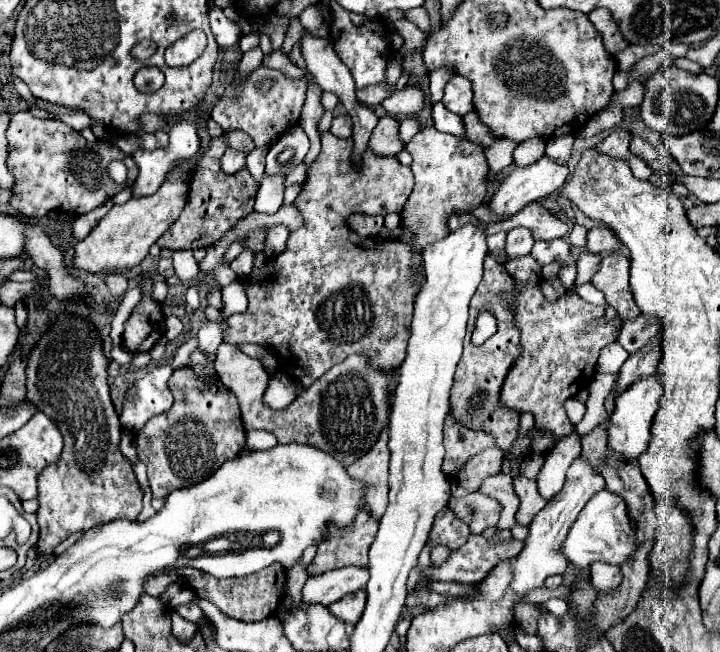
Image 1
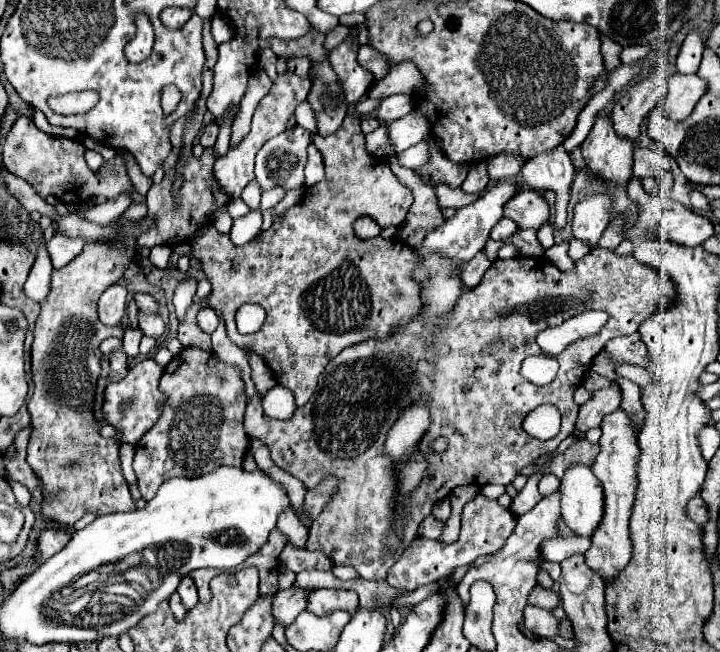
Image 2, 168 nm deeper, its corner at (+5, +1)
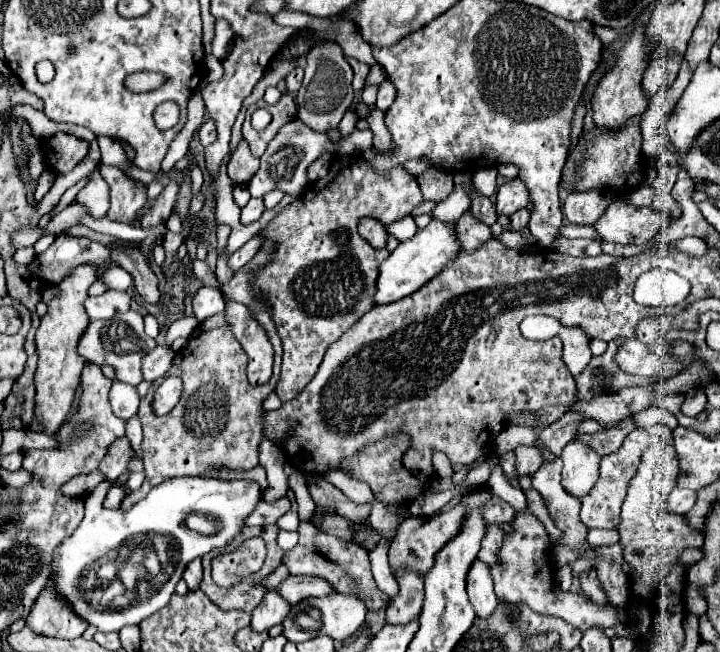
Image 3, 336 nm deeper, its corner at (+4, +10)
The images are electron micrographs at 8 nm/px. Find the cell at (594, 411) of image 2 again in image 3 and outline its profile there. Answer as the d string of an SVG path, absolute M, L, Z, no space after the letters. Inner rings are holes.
M568 412L560 422L548 426L548 430L542 430L538 434L538 442L544 444L548 450L552 450L556 456L562 454L564 446L576 438L578 426L584 422L584 416L578 412Z

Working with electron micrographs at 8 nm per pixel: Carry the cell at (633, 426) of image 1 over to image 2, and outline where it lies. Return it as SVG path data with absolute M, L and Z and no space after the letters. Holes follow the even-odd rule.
M623 409L613 411L607 415L601 423L601 451L593 463L593 473L599 477L603 485L603 495L605 495L605 515L603 515L603 525L595 529L593 543L589 551L585 553L587 565L605 575L605 573L617 573L623 571L629 559L633 557L633 543L631 543L631 533L629 533L629 517L633 509L633 499L635 499L635 487L637 487L637 475L635 475L635 465L637 465L637 455L639 455L639 445L637 445L637 435L633 429L633 423L629 415Z

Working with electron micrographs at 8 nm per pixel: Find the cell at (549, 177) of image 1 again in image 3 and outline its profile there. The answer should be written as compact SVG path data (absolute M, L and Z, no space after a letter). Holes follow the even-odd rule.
M432 218L432 222L426 228L418 230L414 238L400 242L398 248L382 262L380 276L378 276L376 304L390 304L420 290L426 282L438 276L452 260L456 260L460 248L462 244L458 238L456 222L444 222L444 220Z

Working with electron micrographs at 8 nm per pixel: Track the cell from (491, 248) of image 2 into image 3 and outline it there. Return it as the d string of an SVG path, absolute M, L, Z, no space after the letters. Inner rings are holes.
M524 208L524 210L518 210L516 214L510 216L510 230L520 230L520 228L526 228L530 222L530 212Z

